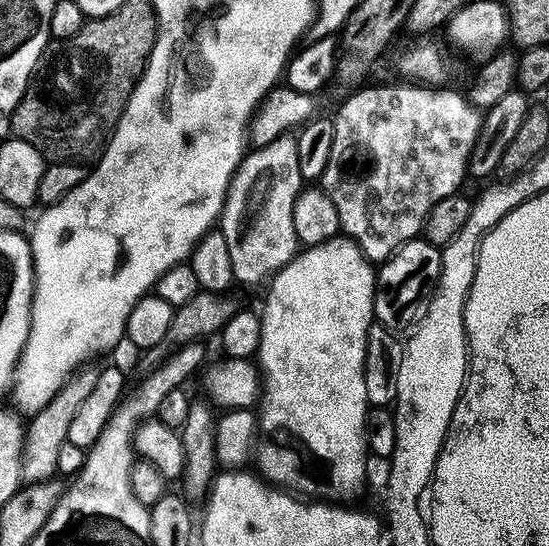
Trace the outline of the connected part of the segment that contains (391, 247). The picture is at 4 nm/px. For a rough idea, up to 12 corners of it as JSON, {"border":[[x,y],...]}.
{"border":[[422,84],[334,115],[321,188],[372,264],[468,181],[484,115]]}

